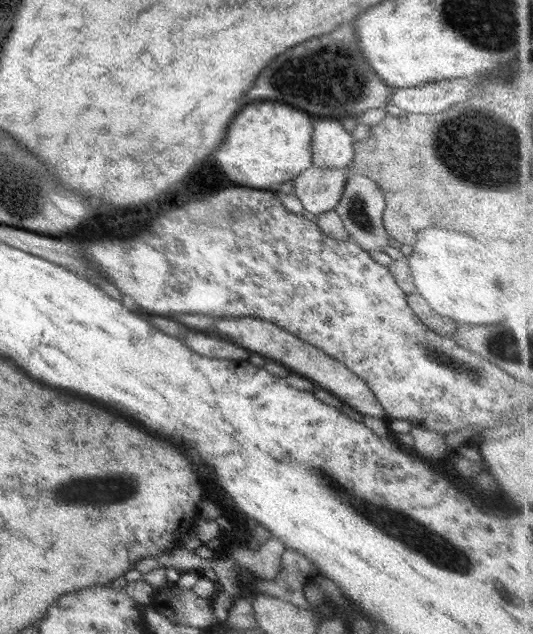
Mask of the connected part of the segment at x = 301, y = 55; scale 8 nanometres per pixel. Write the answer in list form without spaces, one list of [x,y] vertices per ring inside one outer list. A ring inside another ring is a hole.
[[[350,23],[338,27],[328,35],[304,41],[278,55],[270,63],[270,67],[260,73],[246,99],[264,97],[270,101],[292,105],[294,109],[306,111],[317,119],[328,117],[341,121],[343,118],[358,118],[368,109],[384,108],[390,101],[393,90],[389,85],[384,85],[382,78],[368,65],[362,49],[358,47],[354,25]]]

